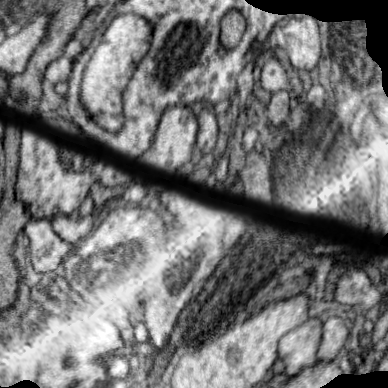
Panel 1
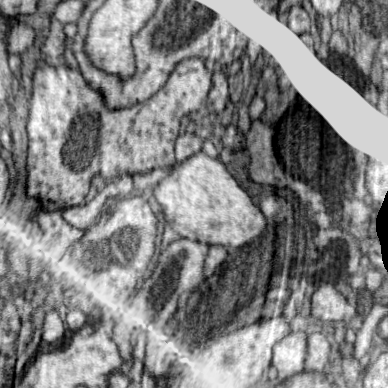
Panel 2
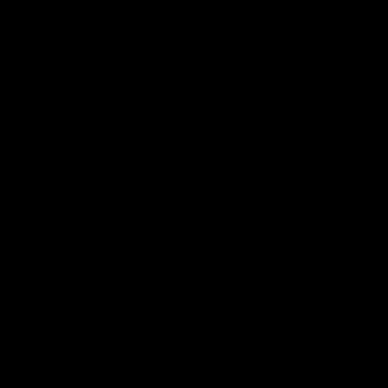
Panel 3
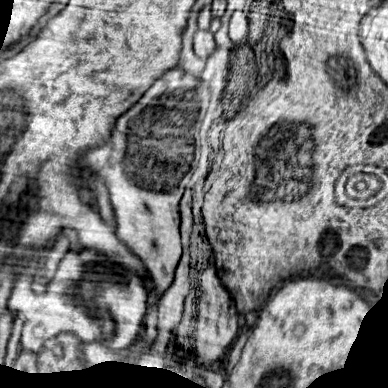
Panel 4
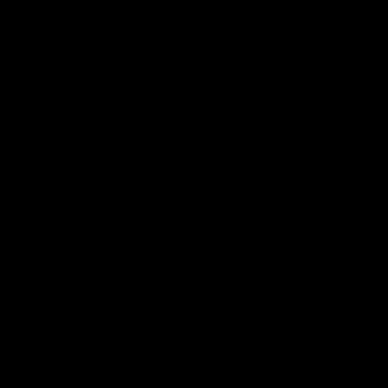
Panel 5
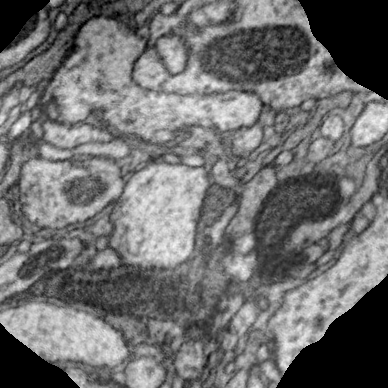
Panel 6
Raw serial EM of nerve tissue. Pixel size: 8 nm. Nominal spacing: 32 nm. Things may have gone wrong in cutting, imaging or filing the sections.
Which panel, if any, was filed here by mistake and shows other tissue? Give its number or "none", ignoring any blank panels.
4

